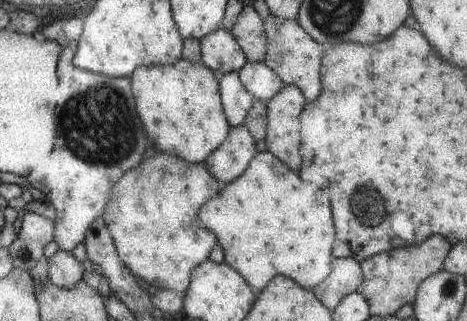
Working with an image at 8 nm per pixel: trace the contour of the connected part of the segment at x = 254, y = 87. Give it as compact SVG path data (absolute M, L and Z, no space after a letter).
M265 61L249 63L238 71L241 84L254 99L271 101L286 86L277 72L267 67Z

